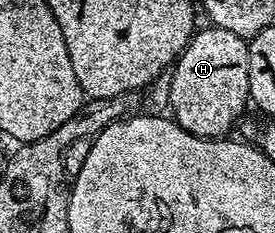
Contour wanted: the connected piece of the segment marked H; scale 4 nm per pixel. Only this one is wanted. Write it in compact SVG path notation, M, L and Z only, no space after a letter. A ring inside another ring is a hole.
M214 25L196 30L190 43L180 53L173 64L171 75L171 111L176 123L189 133L202 139L222 139L236 130L237 124L244 118L243 110L249 107L249 53L248 40L237 33L229 33L229 29L221 29Z

